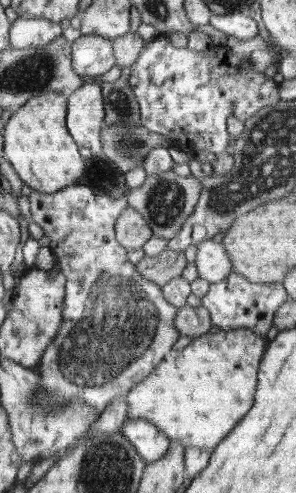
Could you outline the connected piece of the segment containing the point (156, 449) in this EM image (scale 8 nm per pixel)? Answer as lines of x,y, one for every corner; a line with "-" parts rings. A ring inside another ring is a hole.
127,418
119,430
147,464
164,458
170,446
170,439
144,418

